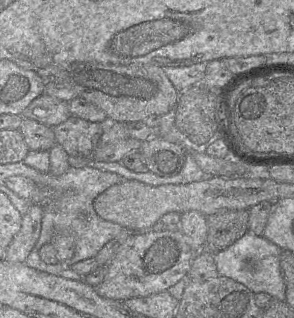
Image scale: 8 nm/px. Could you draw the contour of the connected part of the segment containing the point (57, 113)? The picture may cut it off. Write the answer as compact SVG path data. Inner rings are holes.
M42 93L25 108L21 116L53 128L66 121L71 113L68 102Z

